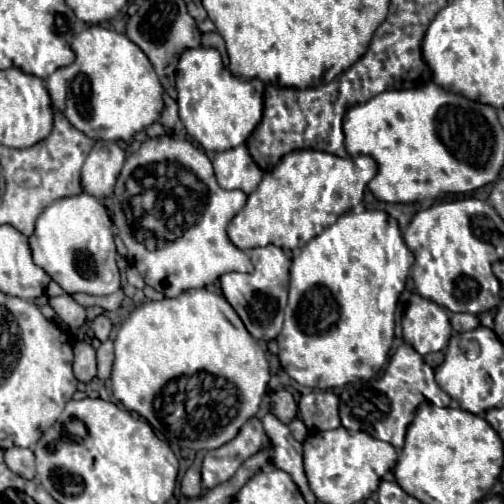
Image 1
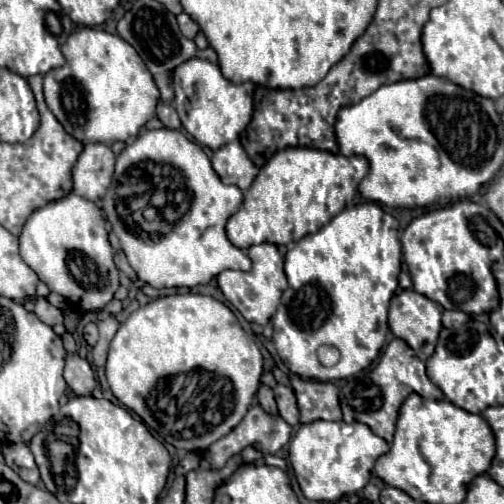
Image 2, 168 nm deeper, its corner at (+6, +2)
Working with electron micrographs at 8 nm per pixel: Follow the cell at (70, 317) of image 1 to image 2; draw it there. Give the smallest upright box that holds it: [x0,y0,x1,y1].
[33,298,63,326]

